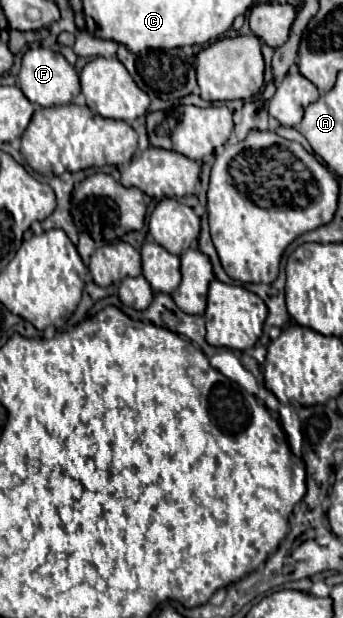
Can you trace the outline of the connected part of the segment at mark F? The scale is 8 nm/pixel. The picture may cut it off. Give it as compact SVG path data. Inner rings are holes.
M30 48L22 58L22 68L18 74L18 86L30 102L40 106L60 106L70 104L74 96L80 94L80 82L74 68L66 62L60 52L48 48Z

